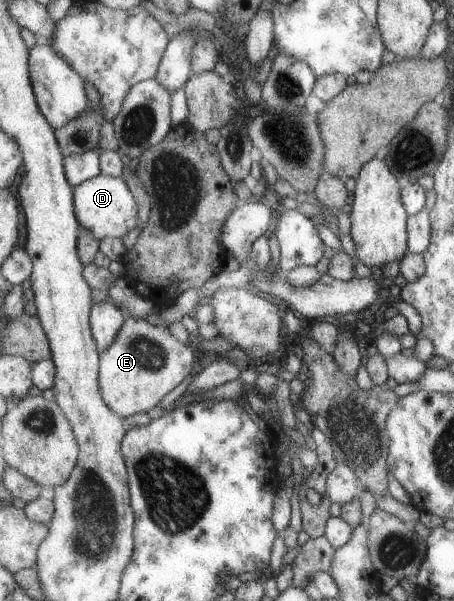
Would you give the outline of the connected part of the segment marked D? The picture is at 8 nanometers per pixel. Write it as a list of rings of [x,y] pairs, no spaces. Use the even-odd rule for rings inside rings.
[[[99,174],[75,187],[74,192],[75,210],[79,221],[99,240],[103,241],[107,236],[125,239],[127,234],[138,226],[141,206],[129,189],[128,182],[125,182],[121,176]]]

